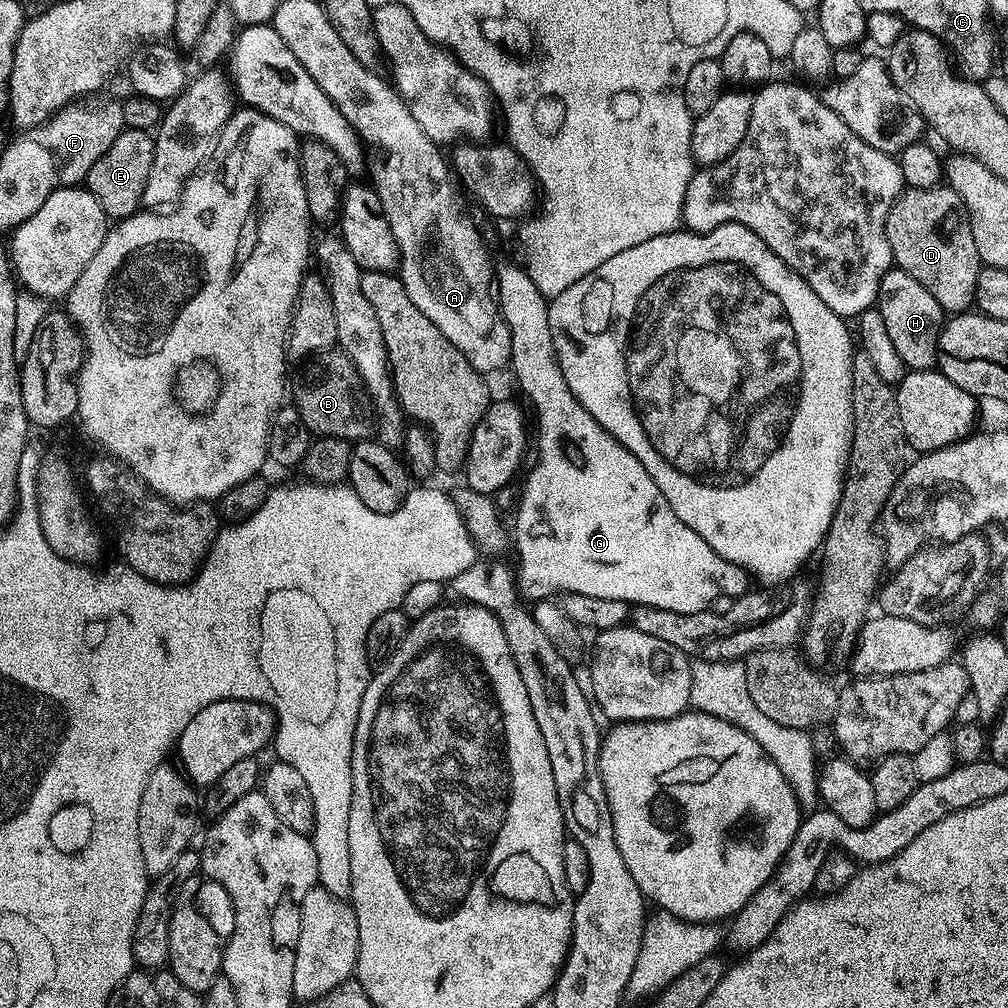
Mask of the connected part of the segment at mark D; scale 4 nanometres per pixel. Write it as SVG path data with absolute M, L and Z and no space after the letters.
M908 188L901 192L892 203L886 218L886 238L890 242L895 267L901 268L910 278L922 282L938 302L938 306L948 314L963 314L973 307L976 298L976 283L982 267L978 246L974 246L974 234L970 218L962 198L953 188Z

